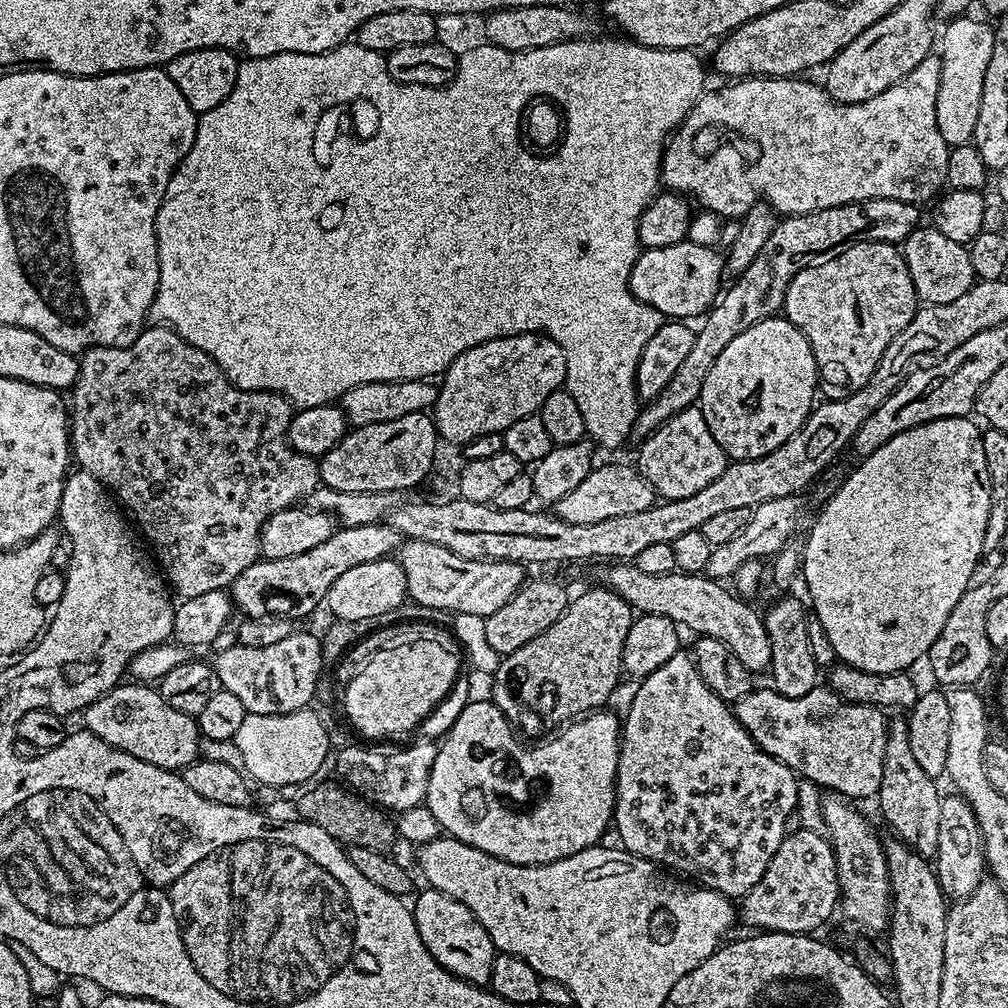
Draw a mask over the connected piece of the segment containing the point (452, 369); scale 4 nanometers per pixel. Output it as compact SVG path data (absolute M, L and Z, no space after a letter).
M539 332L482 342L458 354L442 373L434 405L439 439L463 446L482 434L504 432L518 418L537 415L542 402L564 388L565 378L566 354L562 354L562 346Z

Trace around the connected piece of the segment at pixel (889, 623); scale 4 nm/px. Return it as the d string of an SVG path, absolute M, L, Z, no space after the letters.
M955 416L942 418L934 422L926 422L922 426L914 426L886 442L874 454L863 457L860 465L840 484L840 489L824 504L824 509L816 516L812 529L808 532L808 541L802 547L802 580L808 587L807 599L814 611L814 619L822 622L822 630L826 630L826 638L830 638L830 646L834 646L839 663L849 664L858 670L866 670L875 676L889 676L892 672L911 669L915 660L923 661L928 655L930 646L934 646L934 638L942 634L942 626L946 626L946 618L950 618L950 610L958 603L958 598L973 583L972 575L976 572L976 563L985 555L982 538L986 538L986 518L990 518L990 502L992 487L990 474L986 470L986 454L982 451L982 428L975 419Z

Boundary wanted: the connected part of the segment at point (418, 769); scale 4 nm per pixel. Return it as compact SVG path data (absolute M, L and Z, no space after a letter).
M420 740L409 748L392 748L389 752L383 752L380 748L363 748L360 744L352 744L337 754L336 772L341 776L339 779L357 796L384 810L393 808L392 812L399 814L424 804L426 786L437 751L437 745L431 744L428 740Z

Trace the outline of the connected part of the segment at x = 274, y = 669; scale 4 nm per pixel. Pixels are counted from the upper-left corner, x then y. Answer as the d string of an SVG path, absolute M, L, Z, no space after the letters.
M293 630L282 641L265 647L230 644L217 654L214 667L220 686L236 695L248 714L286 715L307 709L312 704L320 684L320 671L326 668L317 633Z

